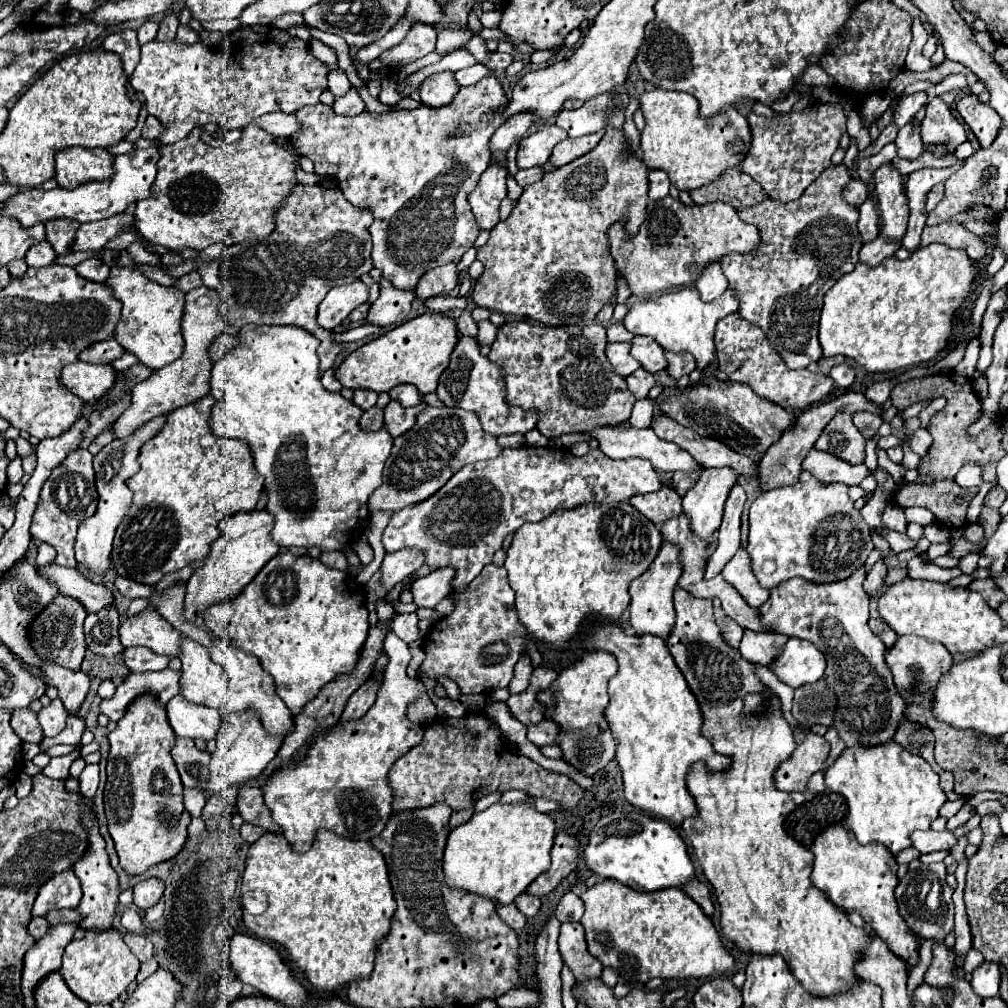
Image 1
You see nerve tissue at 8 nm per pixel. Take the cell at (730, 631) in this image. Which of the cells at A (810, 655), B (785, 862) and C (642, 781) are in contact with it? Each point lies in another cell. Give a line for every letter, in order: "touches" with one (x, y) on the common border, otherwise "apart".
A: apart
B: touches (720, 630)
C: apart

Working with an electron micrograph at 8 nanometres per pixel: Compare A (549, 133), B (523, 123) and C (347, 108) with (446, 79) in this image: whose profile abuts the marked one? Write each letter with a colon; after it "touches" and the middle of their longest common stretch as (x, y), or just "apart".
A: apart
B: apart
C: apart

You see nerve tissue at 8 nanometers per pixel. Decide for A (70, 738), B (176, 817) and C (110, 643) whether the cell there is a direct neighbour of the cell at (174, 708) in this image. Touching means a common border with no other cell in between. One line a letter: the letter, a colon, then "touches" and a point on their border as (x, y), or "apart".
A: apart
B: touches (169, 722)
C: apart

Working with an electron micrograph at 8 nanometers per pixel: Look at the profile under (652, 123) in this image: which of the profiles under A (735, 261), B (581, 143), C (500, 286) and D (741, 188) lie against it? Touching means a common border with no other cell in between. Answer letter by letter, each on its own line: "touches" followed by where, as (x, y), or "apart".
A: apart
B: apart
C: touches (643, 163)
D: touches (716, 180)

